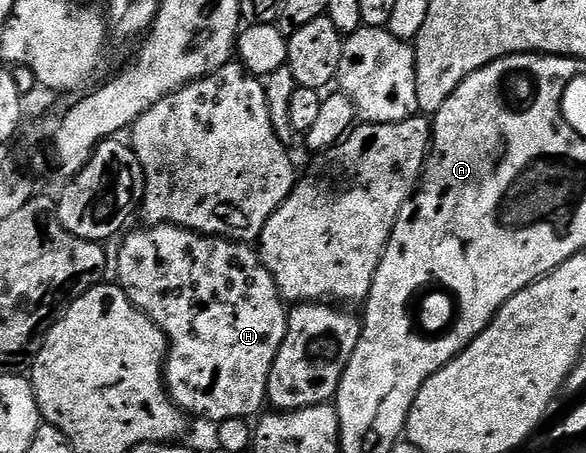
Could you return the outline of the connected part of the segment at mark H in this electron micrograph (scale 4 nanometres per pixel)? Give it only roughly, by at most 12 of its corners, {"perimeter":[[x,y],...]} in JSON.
{"perimeter":[[148,225],[118,286],[185,416],[266,407],[289,308],[247,243]]}

